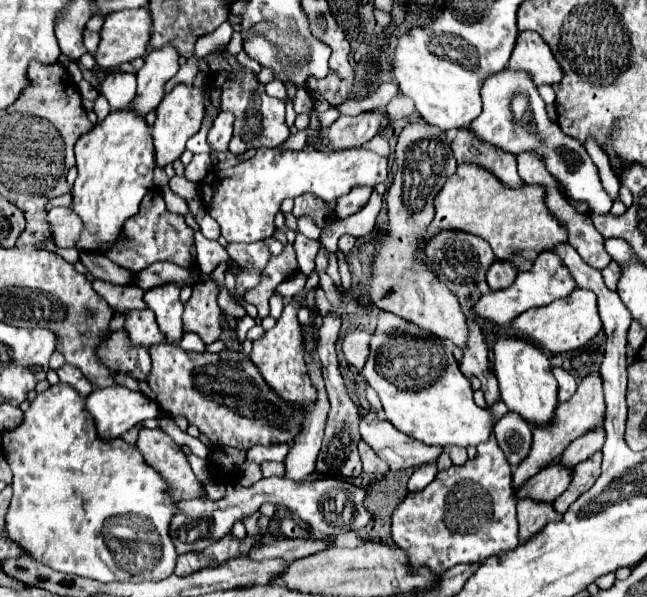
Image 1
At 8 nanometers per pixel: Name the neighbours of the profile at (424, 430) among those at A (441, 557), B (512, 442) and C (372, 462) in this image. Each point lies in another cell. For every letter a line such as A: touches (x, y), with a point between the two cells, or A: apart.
A: touches (485, 440)
B: touches (498, 419)
C: apart

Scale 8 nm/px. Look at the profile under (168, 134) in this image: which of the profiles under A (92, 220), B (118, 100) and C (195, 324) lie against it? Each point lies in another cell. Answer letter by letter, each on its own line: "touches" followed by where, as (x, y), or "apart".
A: touches (153, 146)
B: apart
C: apart

